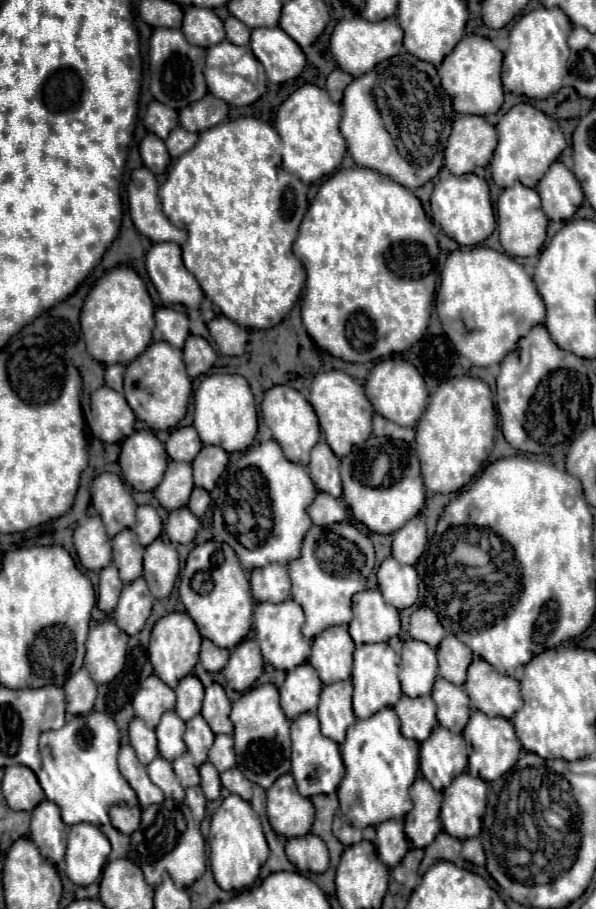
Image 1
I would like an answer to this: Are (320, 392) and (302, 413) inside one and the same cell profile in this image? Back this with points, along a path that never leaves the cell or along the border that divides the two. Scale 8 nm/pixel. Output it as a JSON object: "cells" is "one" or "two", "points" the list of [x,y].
{"cells":"two","points":[[307,395],[310,406],[313,406],[314,414],[317,414],[318,422],[320,425],[320,434],[322,438]]}

